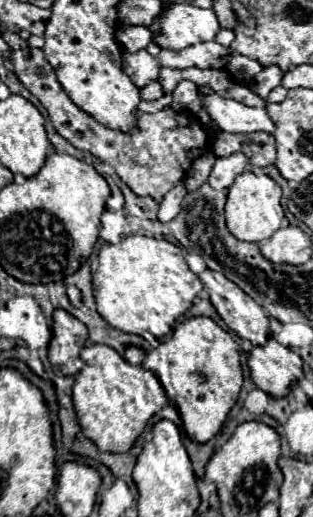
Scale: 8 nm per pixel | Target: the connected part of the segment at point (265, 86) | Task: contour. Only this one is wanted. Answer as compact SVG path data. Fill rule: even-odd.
M268 66L268 68L264 68L258 76L254 76L254 84L250 84L250 88L252 88L258 96L262 96L262 100L266 100L268 94L270 94L270 90L276 88L276 86L280 84L280 80L282 80L280 68L278 68L278 66Z

